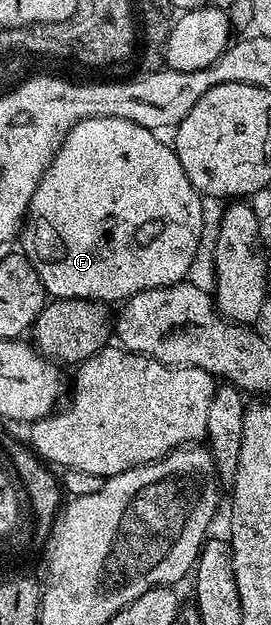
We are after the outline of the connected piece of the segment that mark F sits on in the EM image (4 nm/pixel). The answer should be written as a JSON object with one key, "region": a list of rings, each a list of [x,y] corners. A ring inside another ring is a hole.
{"region":[[[94,116],[83,118],[76,122],[67,133],[51,164],[45,169],[44,176],[39,180],[35,192],[29,201],[29,213],[25,215],[24,223],[19,235],[19,250],[39,272],[39,280],[43,284],[46,295],[55,298],[89,298],[93,302],[106,304],[121,304],[133,294],[143,292],[144,289],[159,288],[174,285],[188,275],[191,260],[195,256],[197,246],[201,242],[201,229],[205,227],[205,217],[201,203],[202,195],[187,180],[187,172],[183,172],[183,164],[179,164],[177,151],[168,141],[152,134],[147,128],[135,124],[126,118],[110,118],[108,116]]]}

